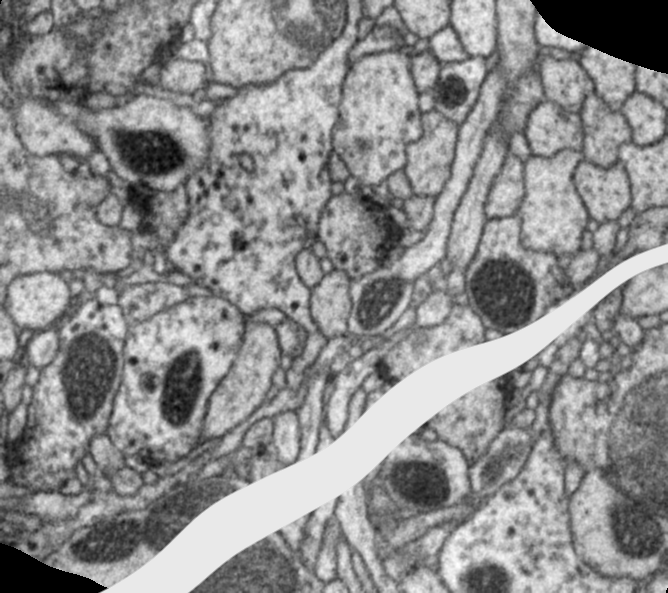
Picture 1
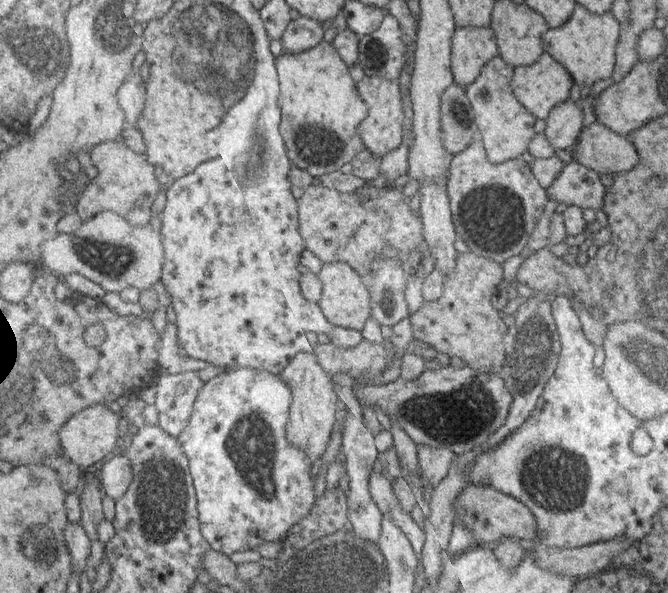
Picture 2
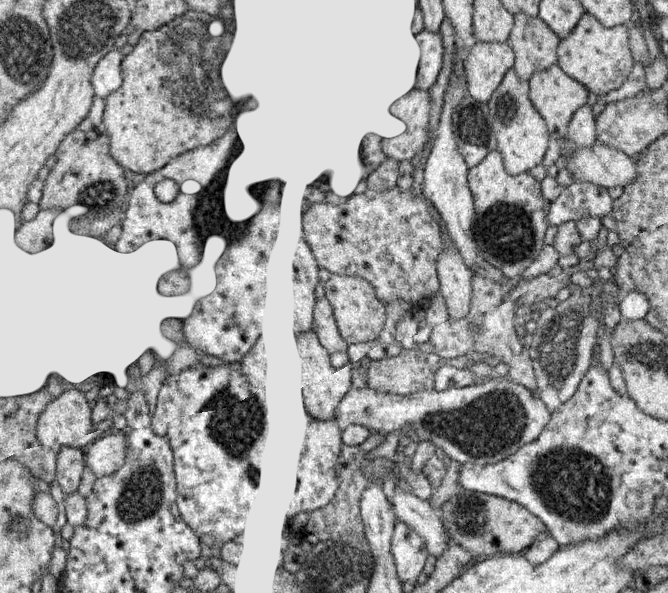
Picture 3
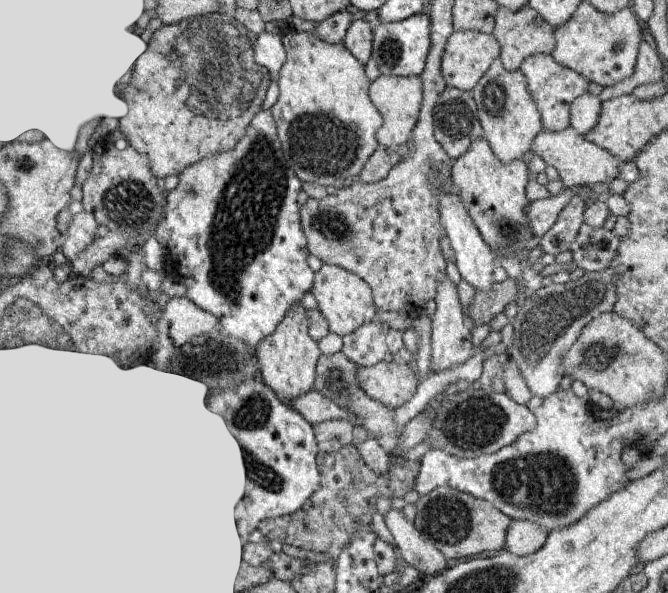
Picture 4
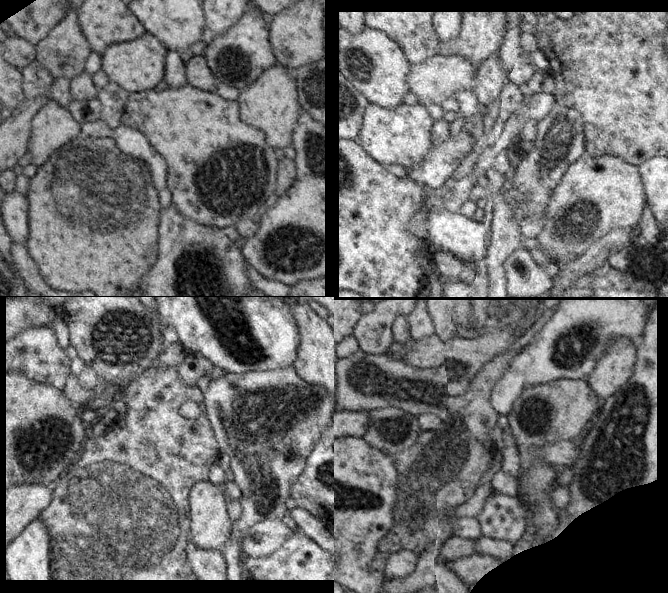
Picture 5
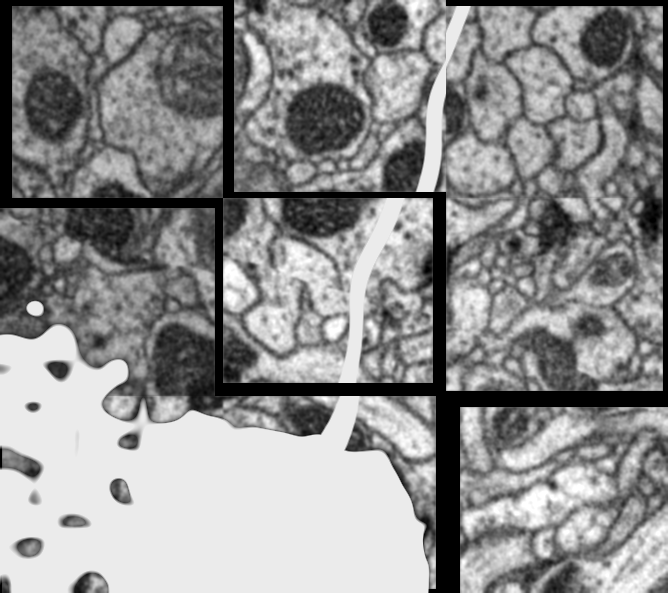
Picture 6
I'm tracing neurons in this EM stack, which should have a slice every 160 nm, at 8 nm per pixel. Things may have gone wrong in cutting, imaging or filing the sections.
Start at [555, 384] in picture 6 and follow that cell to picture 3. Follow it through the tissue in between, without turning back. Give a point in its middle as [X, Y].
[661, 374]

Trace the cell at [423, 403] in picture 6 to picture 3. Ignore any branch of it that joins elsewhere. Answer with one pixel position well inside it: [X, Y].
[409, 373]

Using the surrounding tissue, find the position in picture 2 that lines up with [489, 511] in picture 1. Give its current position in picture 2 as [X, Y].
[537, 413]

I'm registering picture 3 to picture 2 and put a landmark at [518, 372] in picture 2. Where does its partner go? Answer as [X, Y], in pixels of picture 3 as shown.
[544, 382]

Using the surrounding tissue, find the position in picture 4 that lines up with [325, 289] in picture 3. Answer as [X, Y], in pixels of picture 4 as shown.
[321, 285]

